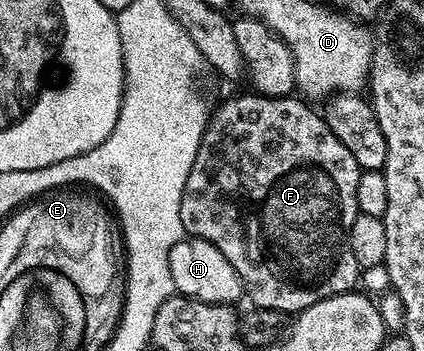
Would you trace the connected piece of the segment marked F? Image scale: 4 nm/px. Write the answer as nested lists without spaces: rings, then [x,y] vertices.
[[[250,94],[235,95],[232,99],[225,100],[216,111],[214,108],[210,112],[207,128],[197,149],[197,157],[193,161],[193,169],[189,169],[189,177],[185,181],[181,197],[181,225],[188,236],[209,241],[217,245],[221,253],[225,253],[225,261],[233,265],[243,282],[246,298],[251,298],[255,307],[298,313],[317,301],[325,301],[334,295],[356,290],[358,283],[355,282],[361,275],[361,269],[357,265],[357,257],[353,257],[353,245],[349,245],[349,229],[353,229],[353,221],[361,213],[357,205],[357,181],[361,168],[357,165],[353,153],[349,153],[349,149],[345,149],[345,145],[341,145],[341,141],[333,137],[333,129],[329,129],[318,110],[311,108],[314,106],[310,102],[302,98],[295,99],[296,97],[272,99],[269,95]]]

